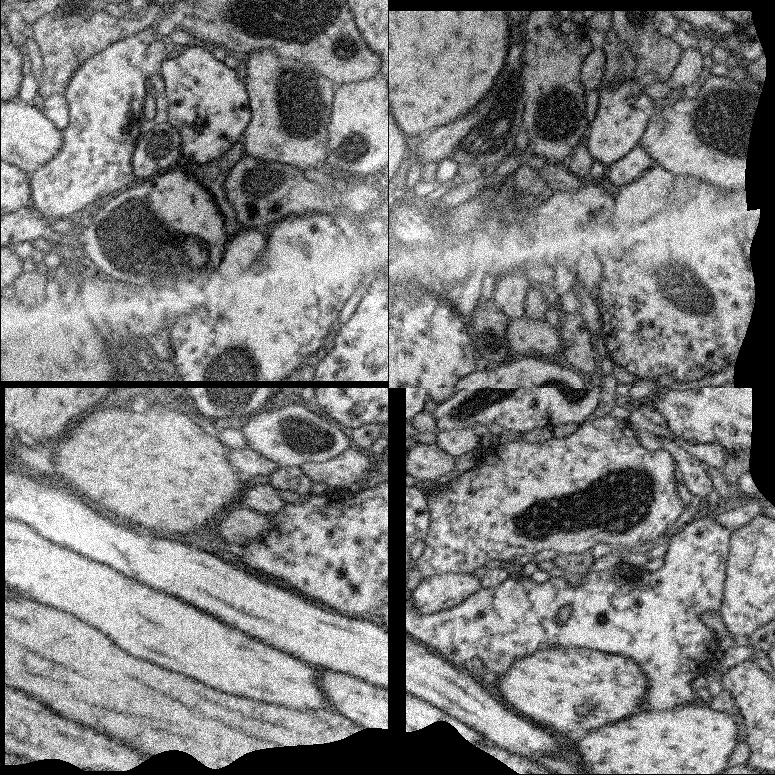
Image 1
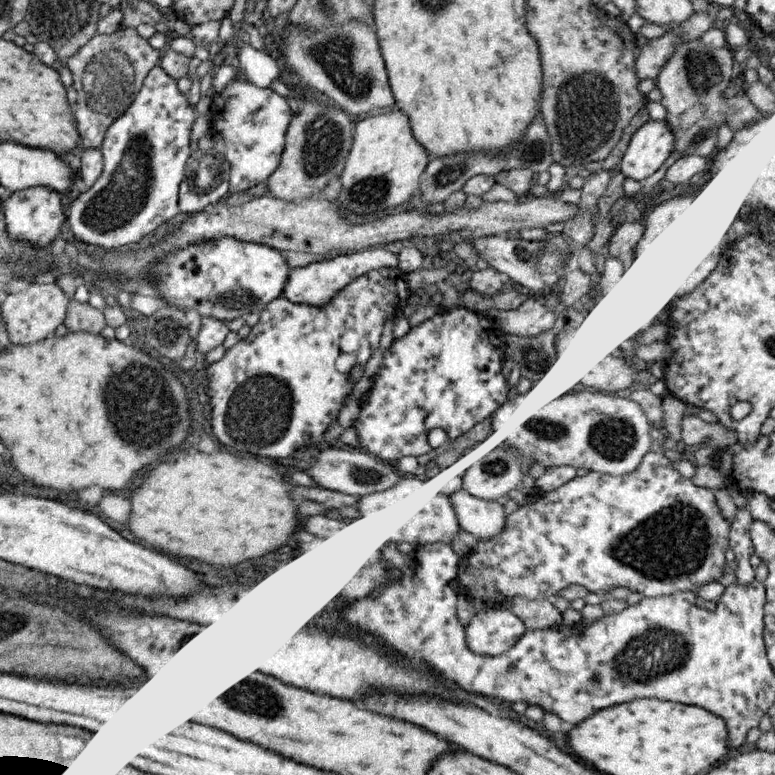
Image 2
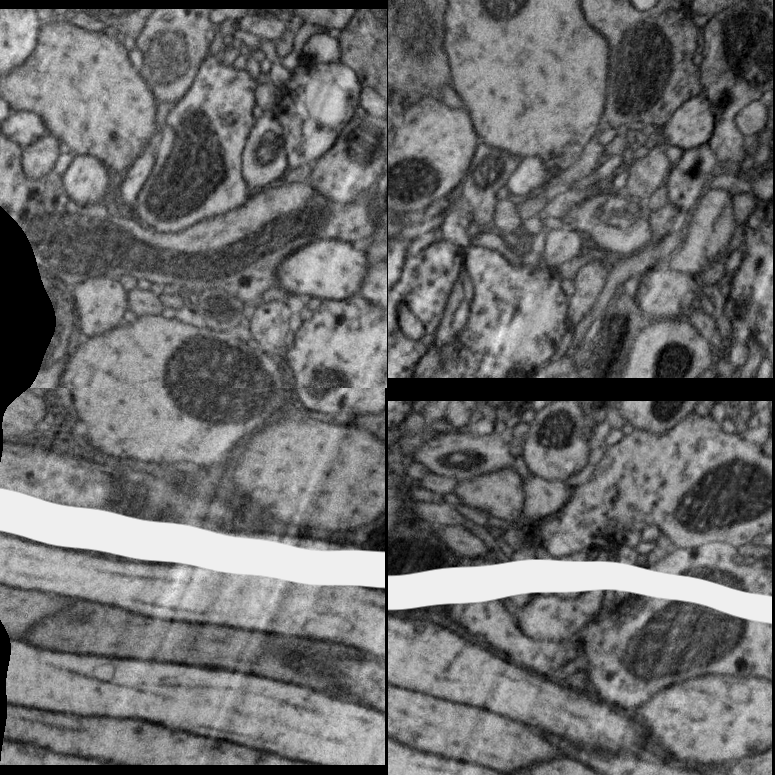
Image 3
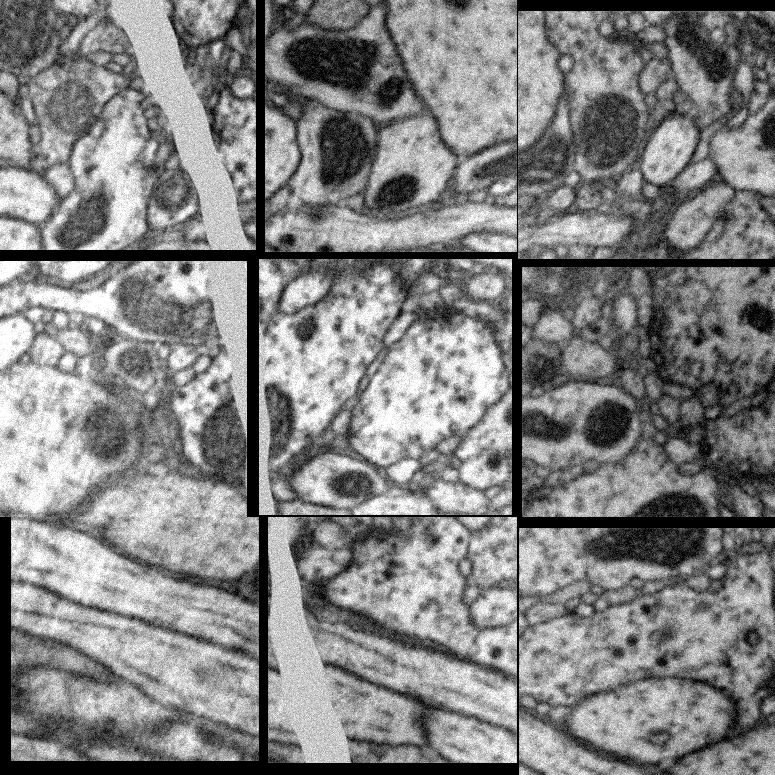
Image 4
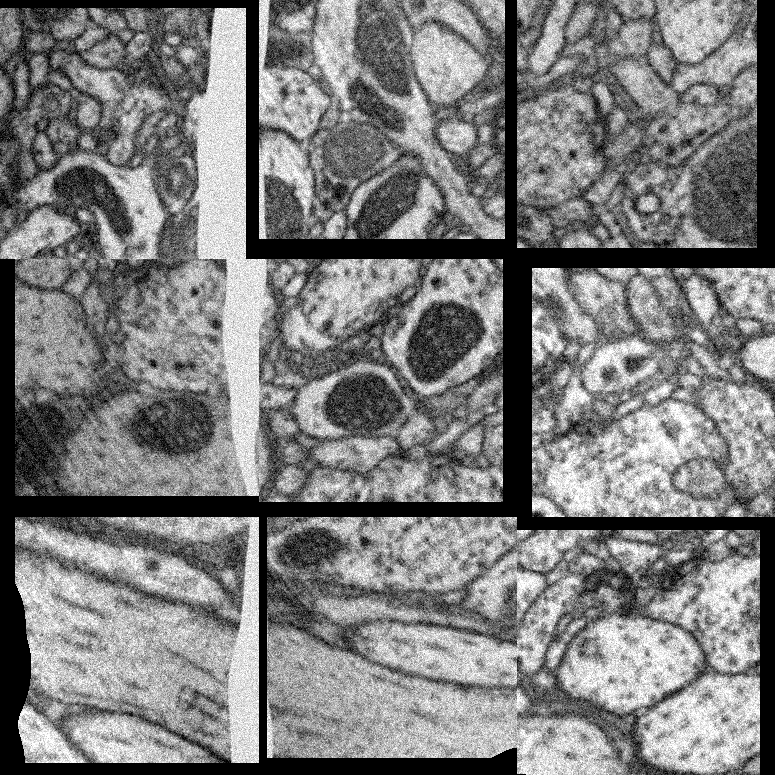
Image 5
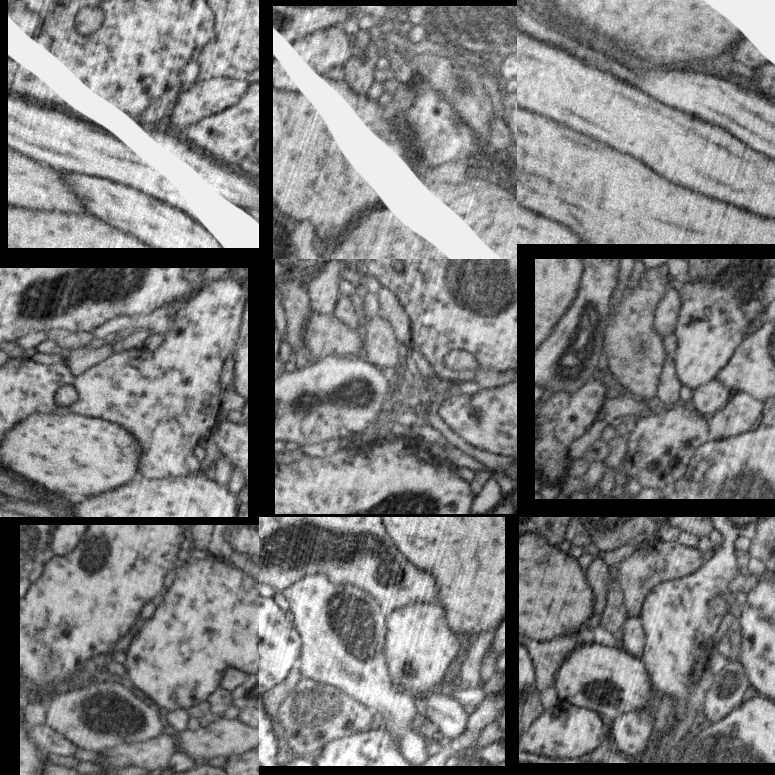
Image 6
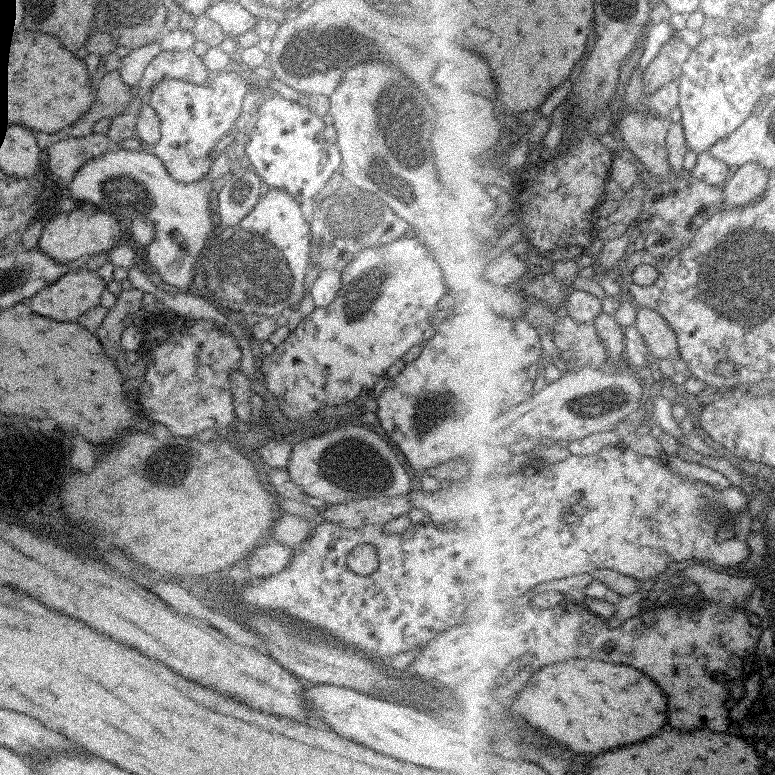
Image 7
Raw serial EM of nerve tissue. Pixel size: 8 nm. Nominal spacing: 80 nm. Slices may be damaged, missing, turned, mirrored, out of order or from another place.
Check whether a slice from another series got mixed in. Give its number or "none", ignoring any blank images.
none

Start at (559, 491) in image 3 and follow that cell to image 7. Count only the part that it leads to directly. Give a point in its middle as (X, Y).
(449, 505)

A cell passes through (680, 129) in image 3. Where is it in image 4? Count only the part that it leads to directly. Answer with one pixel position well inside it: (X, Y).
(670, 148)

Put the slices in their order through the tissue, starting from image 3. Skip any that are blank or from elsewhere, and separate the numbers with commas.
3, 2, 4, 1, 6, 7, 5

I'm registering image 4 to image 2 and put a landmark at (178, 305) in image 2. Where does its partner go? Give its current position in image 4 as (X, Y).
(146, 331)

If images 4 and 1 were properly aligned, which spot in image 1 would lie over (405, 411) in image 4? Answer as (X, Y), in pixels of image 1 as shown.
(371, 371)

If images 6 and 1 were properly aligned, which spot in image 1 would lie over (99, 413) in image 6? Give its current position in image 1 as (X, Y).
(590, 642)

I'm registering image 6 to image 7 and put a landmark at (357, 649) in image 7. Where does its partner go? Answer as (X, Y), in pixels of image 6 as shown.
(75, 127)

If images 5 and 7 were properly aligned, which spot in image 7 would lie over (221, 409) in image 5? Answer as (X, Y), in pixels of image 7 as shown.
(210, 456)

